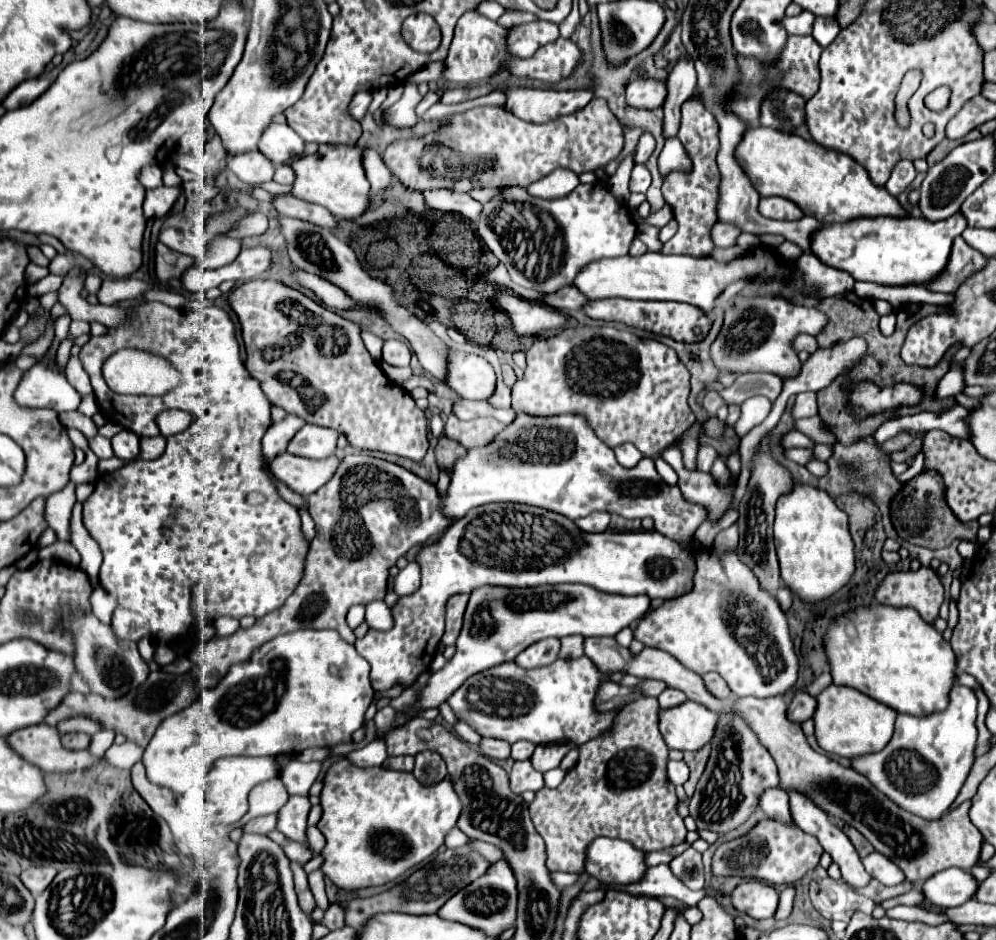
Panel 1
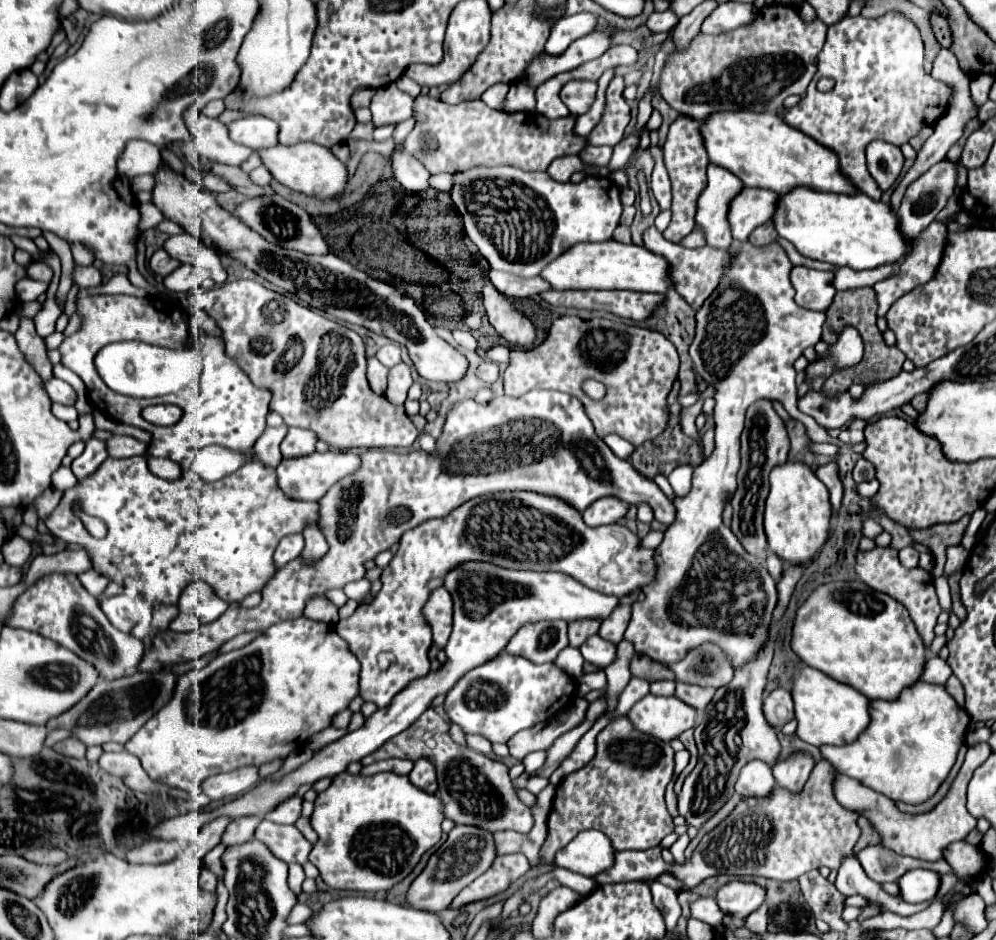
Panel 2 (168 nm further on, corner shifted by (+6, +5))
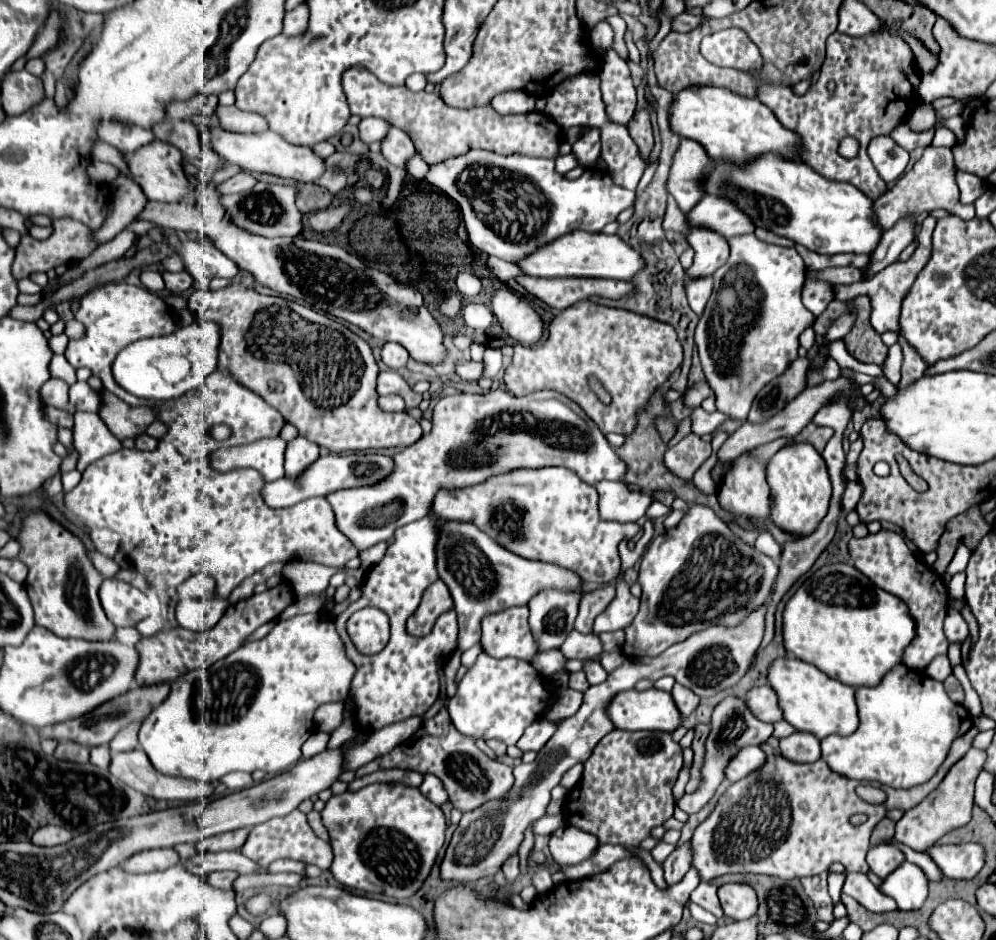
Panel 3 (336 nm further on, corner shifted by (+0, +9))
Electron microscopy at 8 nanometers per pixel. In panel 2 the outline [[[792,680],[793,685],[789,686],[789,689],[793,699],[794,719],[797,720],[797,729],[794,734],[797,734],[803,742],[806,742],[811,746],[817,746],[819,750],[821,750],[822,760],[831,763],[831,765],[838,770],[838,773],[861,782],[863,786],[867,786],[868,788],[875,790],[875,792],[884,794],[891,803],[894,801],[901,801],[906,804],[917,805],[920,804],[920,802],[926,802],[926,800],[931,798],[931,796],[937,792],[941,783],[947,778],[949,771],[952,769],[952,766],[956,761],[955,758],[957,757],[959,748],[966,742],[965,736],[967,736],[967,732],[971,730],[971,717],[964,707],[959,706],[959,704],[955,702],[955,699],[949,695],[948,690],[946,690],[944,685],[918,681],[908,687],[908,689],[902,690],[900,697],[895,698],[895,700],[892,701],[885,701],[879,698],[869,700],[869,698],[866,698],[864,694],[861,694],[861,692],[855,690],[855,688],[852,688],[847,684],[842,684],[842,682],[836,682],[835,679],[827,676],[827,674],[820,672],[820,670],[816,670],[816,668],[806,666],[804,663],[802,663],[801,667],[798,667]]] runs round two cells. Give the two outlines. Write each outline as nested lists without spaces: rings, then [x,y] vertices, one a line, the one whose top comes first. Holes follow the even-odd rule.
[[[802,663],[801,667],[798,667],[797,672],[794,675],[793,685],[789,686],[790,693],[793,699],[794,705],[794,719],[797,720],[797,729],[794,734],[811,746],[832,745],[840,746],[846,745],[859,736],[863,730],[869,725],[869,698],[866,698],[864,694],[855,690],[847,684],[842,682],[836,682],[827,674],[811,668]]]
[[[922,681],[902,690],[900,697],[895,700],[885,701],[879,698],[870,700],[869,717],[869,725],[853,742],[840,746],[819,746],[822,760],[831,763],[838,773],[884,794],[891,803],[901,801],[912,805],[926,802],[937,792],[952,769],[959,748],[966,742],[965,736],[971,730],[970,722],[972,722],[964,707],[955,702],[944,685]]]

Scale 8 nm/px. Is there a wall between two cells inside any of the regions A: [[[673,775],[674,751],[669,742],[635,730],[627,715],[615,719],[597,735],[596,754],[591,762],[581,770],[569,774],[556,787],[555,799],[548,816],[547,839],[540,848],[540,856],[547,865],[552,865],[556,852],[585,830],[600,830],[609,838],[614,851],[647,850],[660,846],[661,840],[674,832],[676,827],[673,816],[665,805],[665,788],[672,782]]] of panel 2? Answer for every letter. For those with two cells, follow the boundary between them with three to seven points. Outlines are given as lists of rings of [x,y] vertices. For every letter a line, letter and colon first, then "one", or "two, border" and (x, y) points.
A: one

